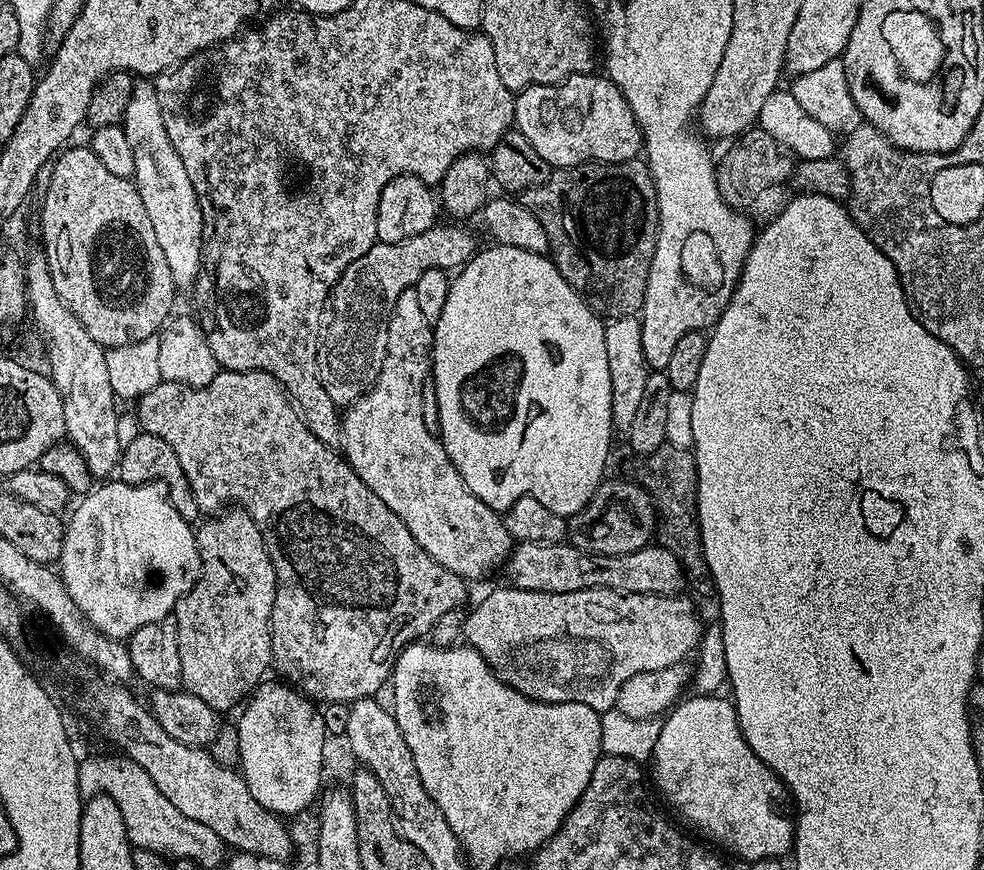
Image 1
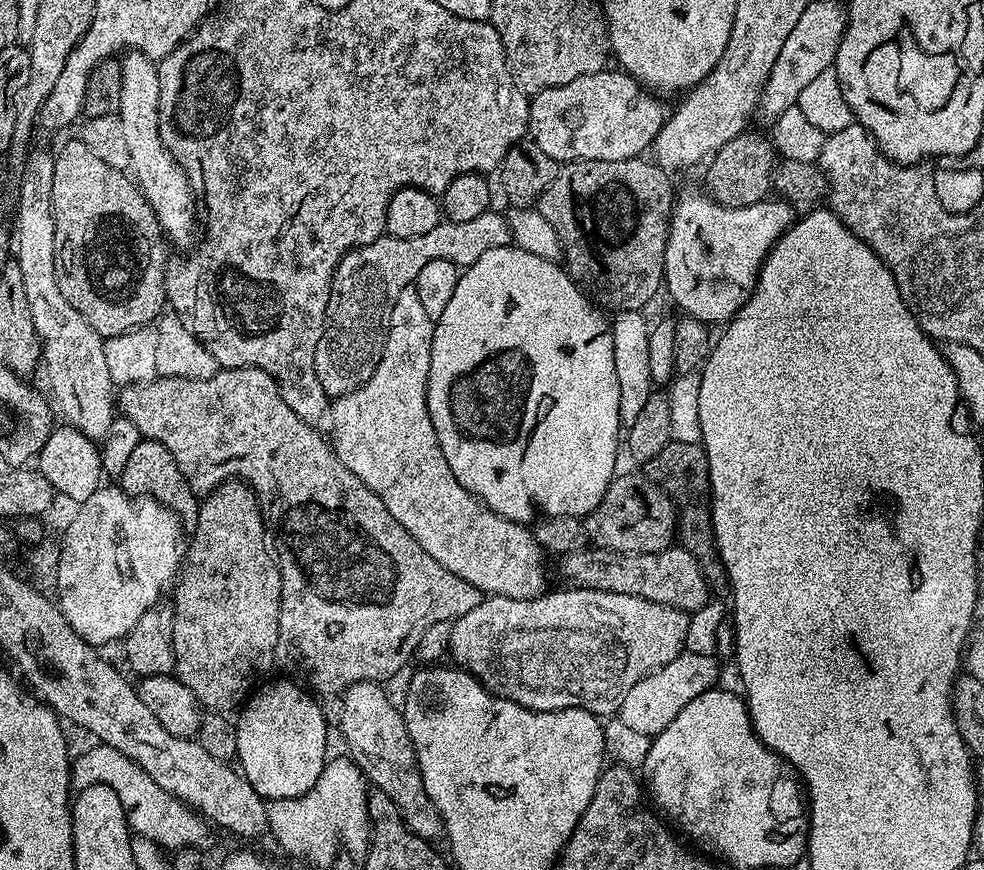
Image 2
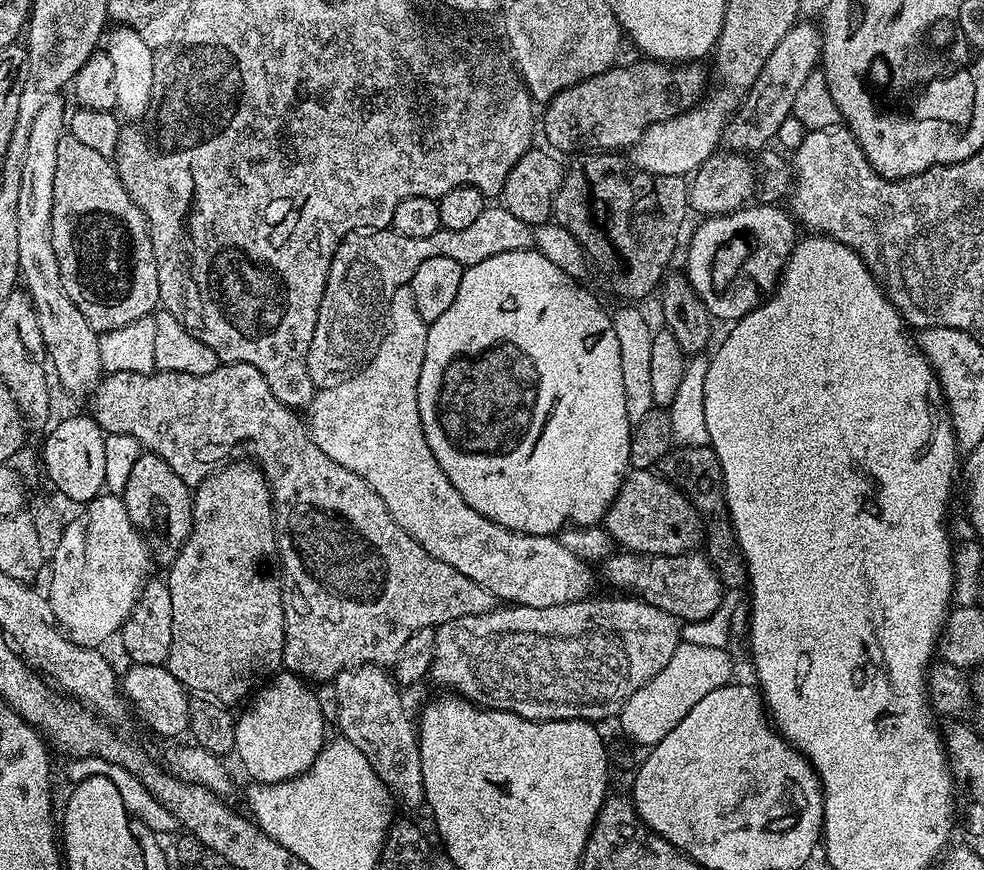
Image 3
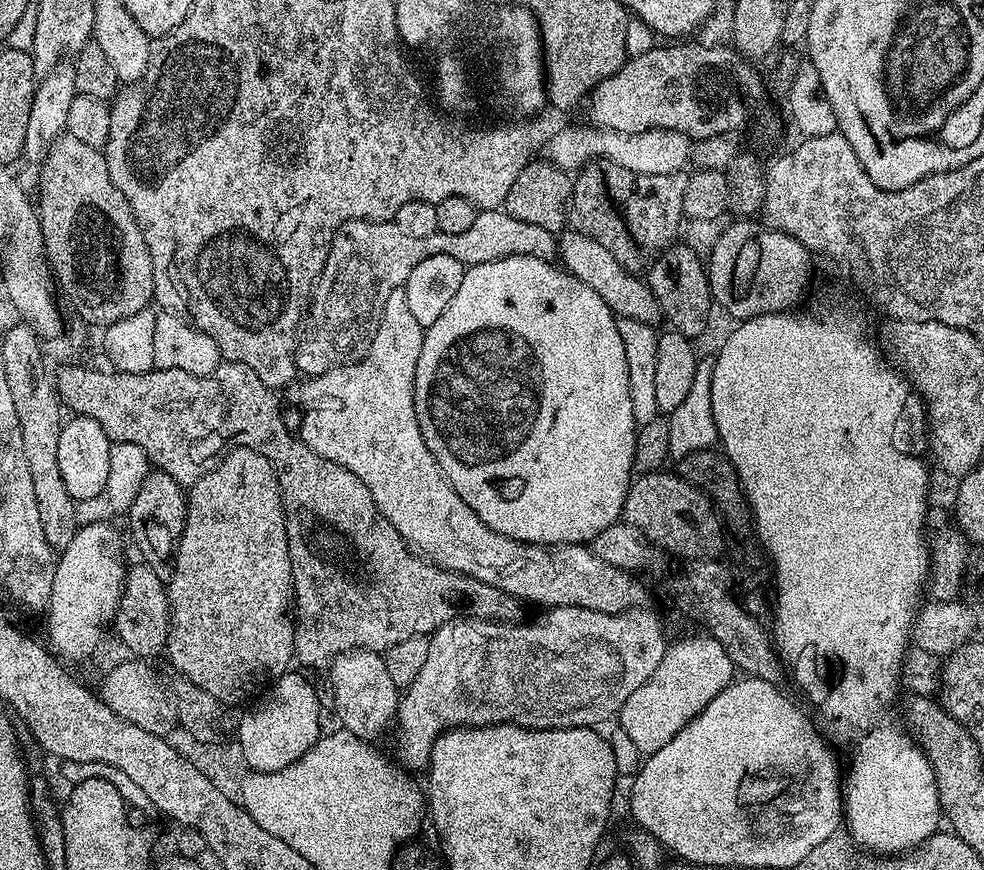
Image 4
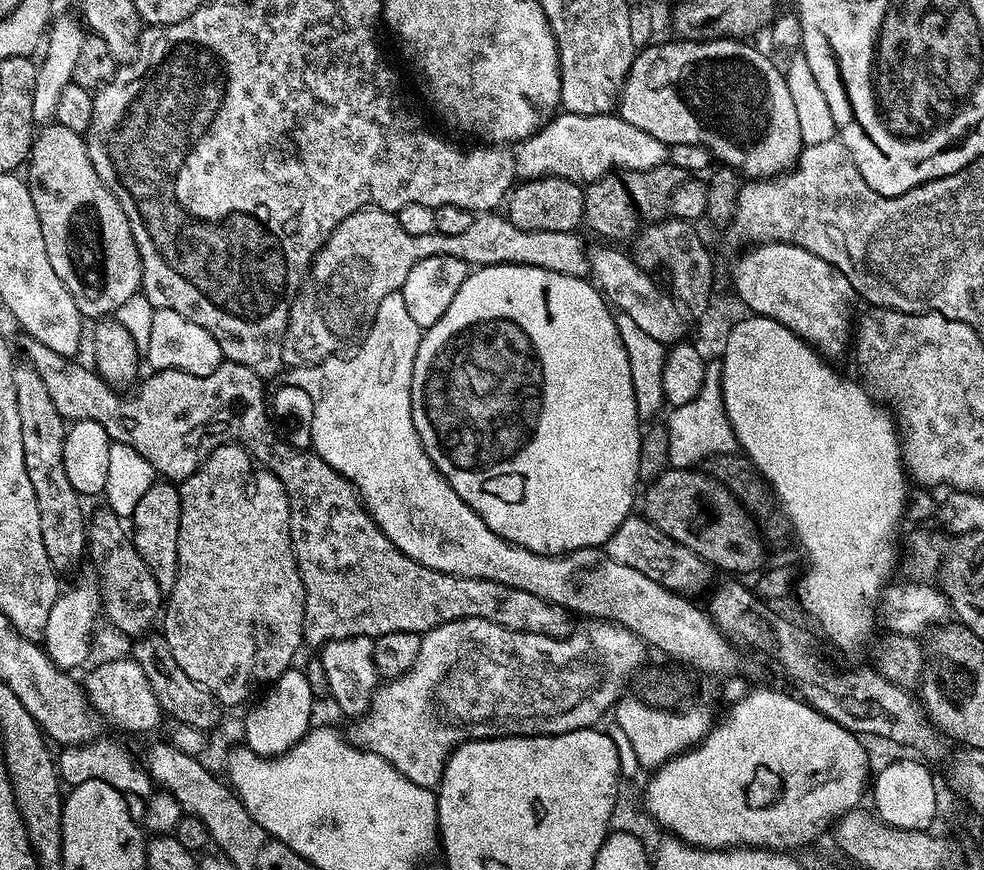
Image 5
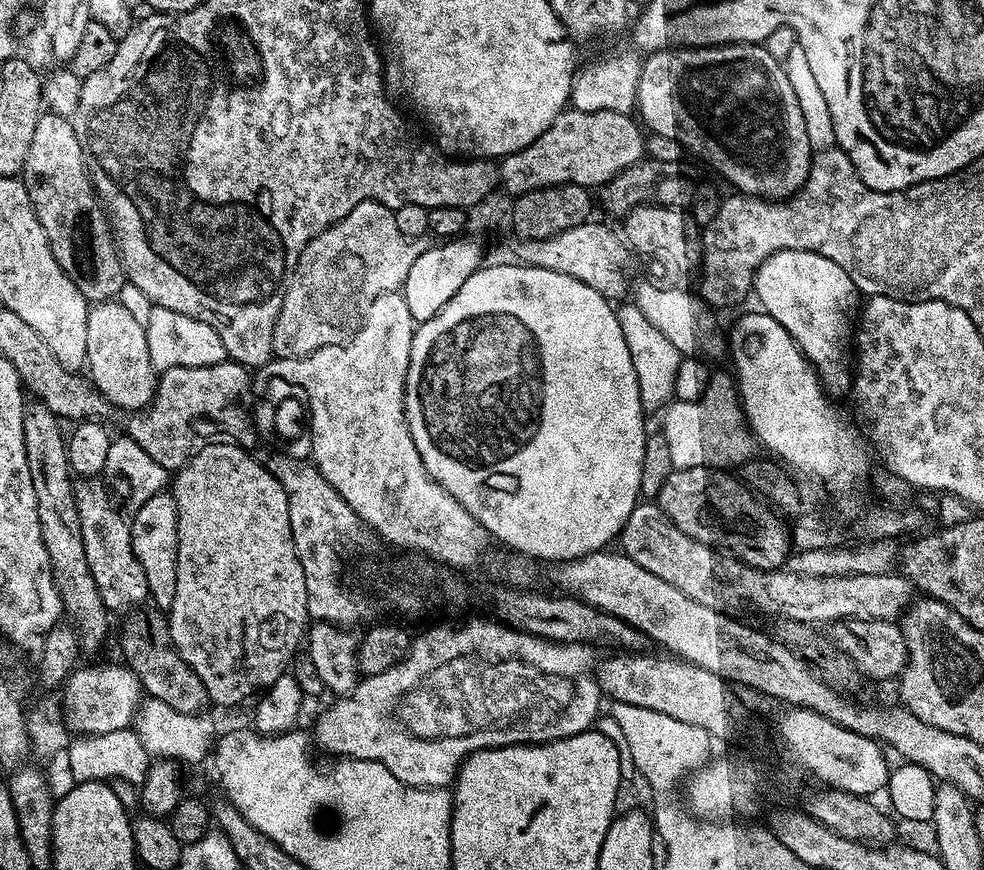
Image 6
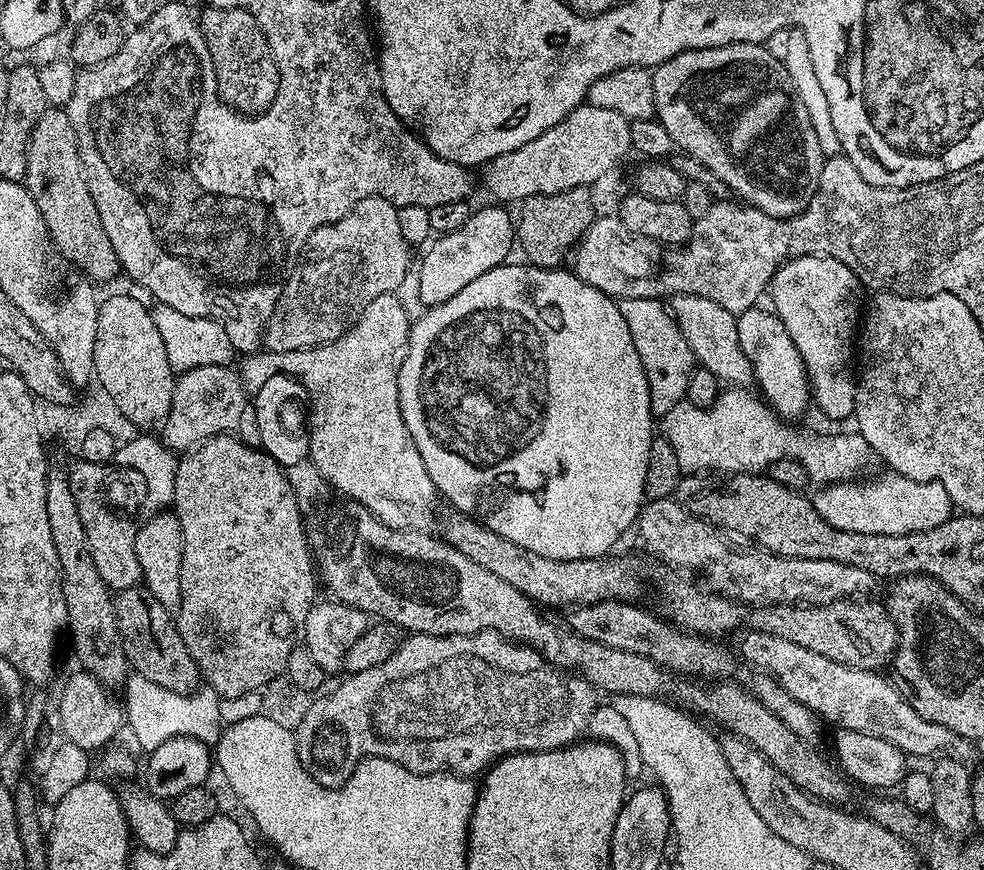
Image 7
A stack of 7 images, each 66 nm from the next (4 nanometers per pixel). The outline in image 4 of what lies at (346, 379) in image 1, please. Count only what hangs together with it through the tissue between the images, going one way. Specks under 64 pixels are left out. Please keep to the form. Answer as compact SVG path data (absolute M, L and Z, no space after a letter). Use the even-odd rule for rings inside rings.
M480 210L477 211L474 224L462 234L446 234L438 231L426 238L410 238L406 230L402 230L388 218L351 220L338 229L332 237L332 243L327 245L326 251L328 257L320 277L312 288L306 319L302 324L302 335L296 345L296 370L304 378L320 376L341 364L359 361L372 344L390 294L405 287L410 272L427 256L453 255L465 266L498 262L511 256L533 256L539 260L551 261L557 255L558 240L555 233L550 230L542 226L530 226L530 222L522 222L506 210Z

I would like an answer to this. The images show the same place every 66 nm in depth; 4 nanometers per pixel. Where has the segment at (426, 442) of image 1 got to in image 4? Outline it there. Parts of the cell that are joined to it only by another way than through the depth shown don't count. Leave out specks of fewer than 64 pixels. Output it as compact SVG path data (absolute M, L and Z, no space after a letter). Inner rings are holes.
M404 288L394 290L386 302L372 344L359 362L341 364L305 383L308 385L304 388L304 417L298 427L300 439L314 450L314 454L350 470L350 474L358 474L390 526L394 526L394 530L398 530L402 539L419 555L439 568L478 578L478 582L490 582L490 586L498 586L498 590L514 594L514 598L525 605L541 604L544 610L578 606L618 614L641 607L645 603L644 588L635 580L637 577L631 571L602 561L591 547L561 544L551 548L542 544L524 544L521 540L490 530L490 526L486 526L486 522L482 522L482 518L478 518L478 514L458 498L450 482L445 480L434 454L430 454L414 410L414 374L418 372L424 329L410 314Z

